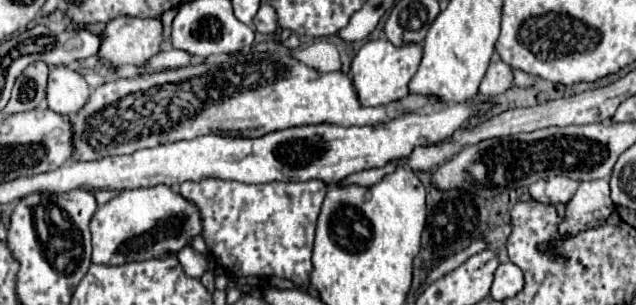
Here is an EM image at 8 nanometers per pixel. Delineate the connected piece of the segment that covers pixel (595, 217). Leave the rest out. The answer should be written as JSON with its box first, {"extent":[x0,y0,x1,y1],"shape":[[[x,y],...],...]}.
{"extent":[560,179,614,233],"shape":[[[606,179],[582,181],[572,201],[566,205],[566,217],[560,225],[560,233],[578,233],[580,229],[590,229],[606,221],[614,209],[608,189]]]}

